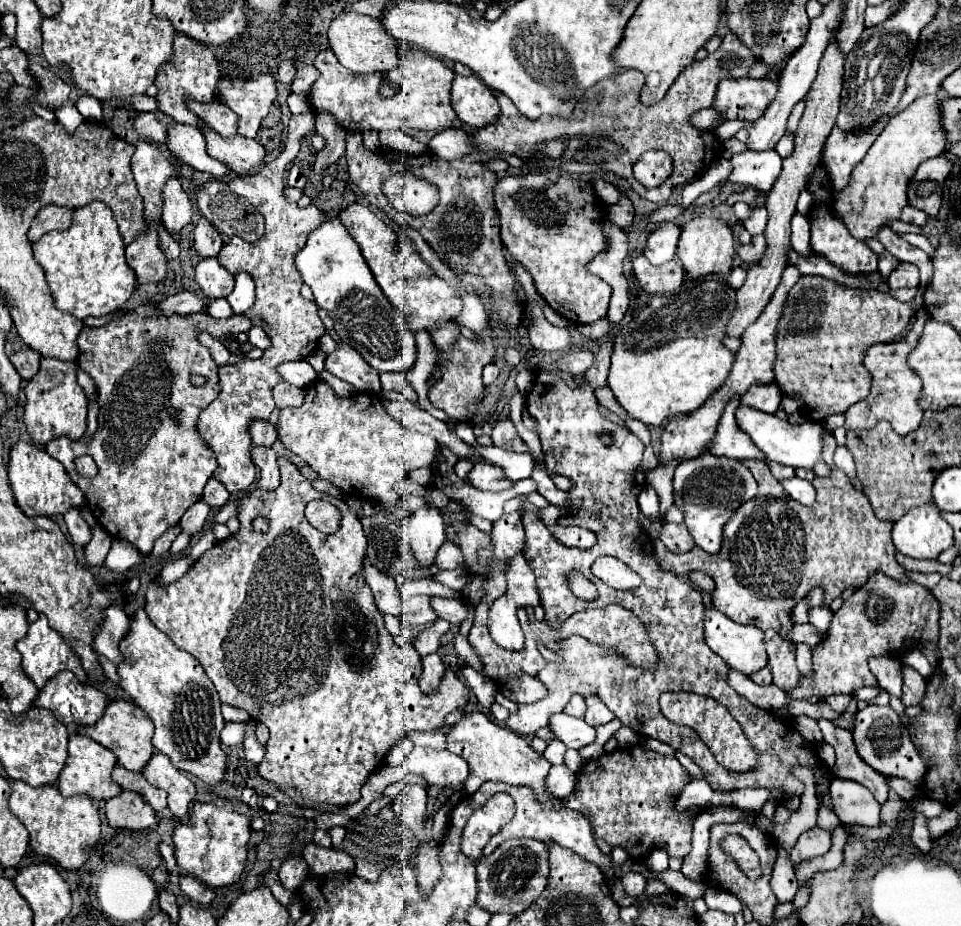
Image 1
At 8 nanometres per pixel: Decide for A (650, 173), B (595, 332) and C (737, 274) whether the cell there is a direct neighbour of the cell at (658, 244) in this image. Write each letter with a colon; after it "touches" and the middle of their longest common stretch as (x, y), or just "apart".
A: apart
B: apart
C: apart

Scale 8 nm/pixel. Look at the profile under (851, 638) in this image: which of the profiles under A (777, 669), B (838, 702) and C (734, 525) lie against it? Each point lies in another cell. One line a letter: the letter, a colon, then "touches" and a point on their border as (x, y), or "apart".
A: touches (796, 684)
B: touches (838, 693)
C: touches (896, 579)

